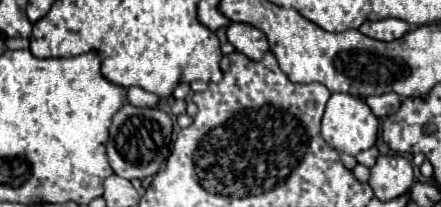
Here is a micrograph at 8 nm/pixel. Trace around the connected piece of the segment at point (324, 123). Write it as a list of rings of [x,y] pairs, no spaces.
[[[343,92],[331,94],[331,98],[325,106],[323,120],[321,120],[321,136],[329,146],[333,146],[337,152],[357,156],[361,150],[367,150],[375,144],[377,134],[379,134],[379,120],[371,112],[371,108],[367,106],[365,100],[355,98],[351,94],[343,94]]]

